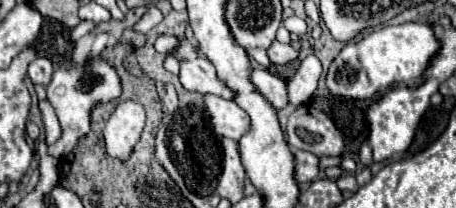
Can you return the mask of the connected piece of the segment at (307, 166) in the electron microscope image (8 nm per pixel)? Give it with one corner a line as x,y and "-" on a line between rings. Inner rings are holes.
299,149
293,151
293,157
295,157
295,179
299,181
299,185
315,181
319,175
319,159
313,153

